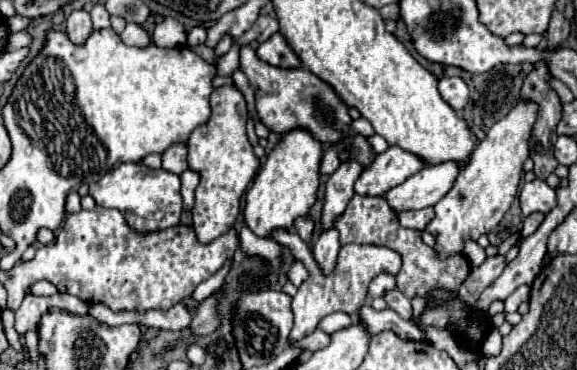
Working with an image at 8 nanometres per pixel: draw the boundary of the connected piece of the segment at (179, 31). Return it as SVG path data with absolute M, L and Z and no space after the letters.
M165 18L153 32L151 40L157 46L165 46L165 48L177 48L177 46L185 46L187 44L187 36L183 30L183 24L173 20L173 18Z

